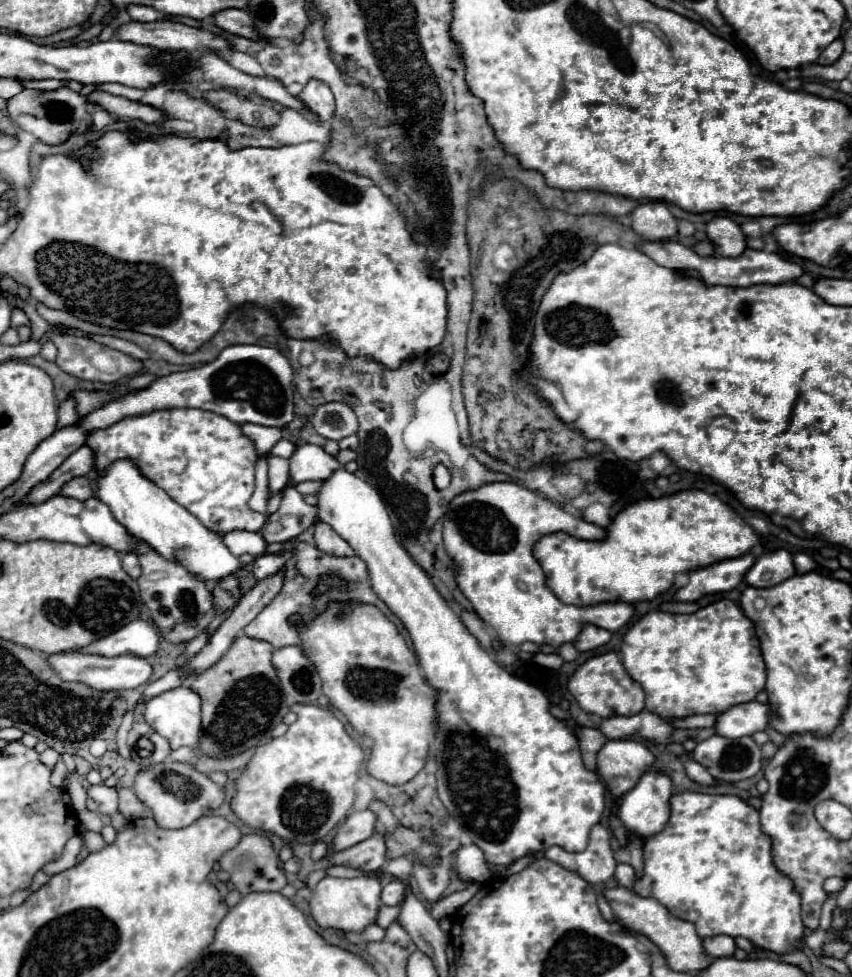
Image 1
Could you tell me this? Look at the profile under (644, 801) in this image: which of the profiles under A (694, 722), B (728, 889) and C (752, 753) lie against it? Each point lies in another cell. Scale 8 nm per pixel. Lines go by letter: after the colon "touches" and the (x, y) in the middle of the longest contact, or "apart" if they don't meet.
A: apart
B: touches (666, 821)
C: apart

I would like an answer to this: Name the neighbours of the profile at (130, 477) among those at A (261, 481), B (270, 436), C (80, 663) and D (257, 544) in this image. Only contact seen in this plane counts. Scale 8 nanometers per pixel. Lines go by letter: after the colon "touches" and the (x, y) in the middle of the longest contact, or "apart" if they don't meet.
A: apart
B: apart
C: apart
D: touches (228, 547)

